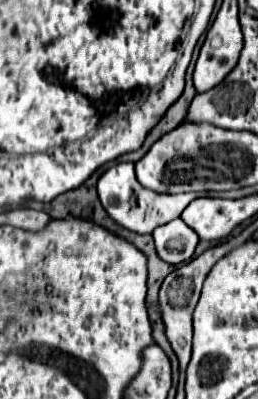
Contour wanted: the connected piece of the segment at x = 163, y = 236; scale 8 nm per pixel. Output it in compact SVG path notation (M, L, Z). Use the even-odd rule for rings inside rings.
M174 219L154 229L152 237L160 259L170 265L180 265L190 261L198 245L198 235L182 219Z

